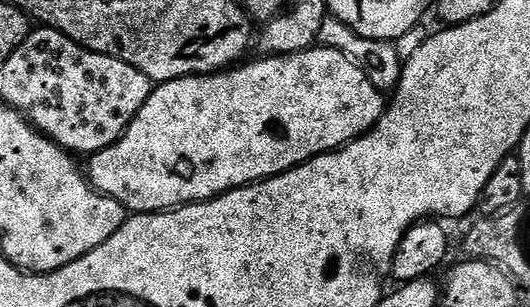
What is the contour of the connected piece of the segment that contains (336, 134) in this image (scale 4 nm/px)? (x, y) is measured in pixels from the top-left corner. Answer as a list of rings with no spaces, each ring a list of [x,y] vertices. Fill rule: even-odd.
[[[317,44],[309,49],[300,50],[296,54],[260,56],[257,62],[252,62],[249,66],[244,65],[237,65],[227,72],[198,74],[191,78],[179,78],[159,83],[146,100],[146,104],[142,104],[138,116],[134,116],[134,120],[128,125],[121,138],[87,159],[86,177],[92,183],[92,187],[98,193],[121,202],[125,211],[132,214],[158,214],[194,202],[209,202],[211,198],[225,194],[227,190],[252,186],[255,182],[264,181],[265,178],[273,178],[282,172],[293,170],[295,166],[301,166],[319,154],[328,154],[331,150],[341,150],[347,142],[352,142],[355,138],[360,138],[372,130],[374,124],[378,124],[378,120],[384,114],[385,95],[378,88],[374,88],[374,84],[370,84],[370,80],[366,80],[366,72],[362,72],[362,68],[358,68],[353,62],[346,60],[346,56],[342,56],[342,52],[338,52],[334,48],[326,48]]]

